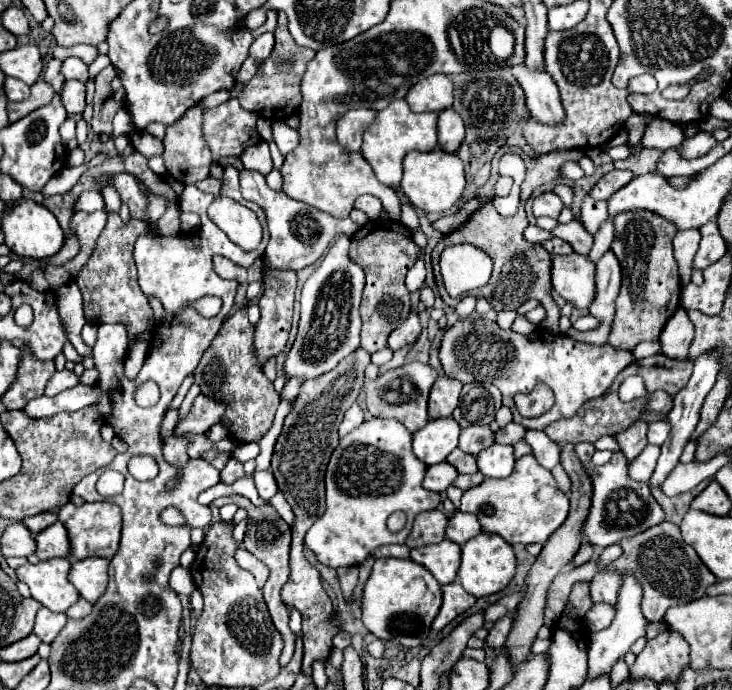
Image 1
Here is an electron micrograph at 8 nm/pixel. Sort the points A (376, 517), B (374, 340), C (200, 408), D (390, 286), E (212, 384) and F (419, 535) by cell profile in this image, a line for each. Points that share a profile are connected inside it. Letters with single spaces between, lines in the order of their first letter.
A
B D
C
E
F

